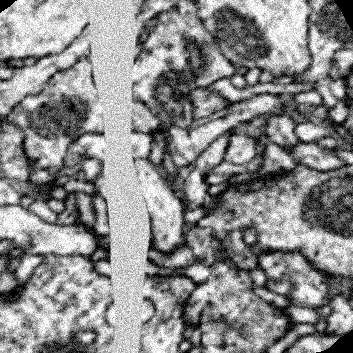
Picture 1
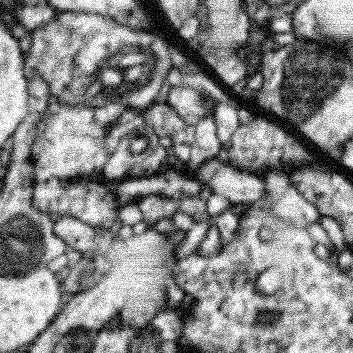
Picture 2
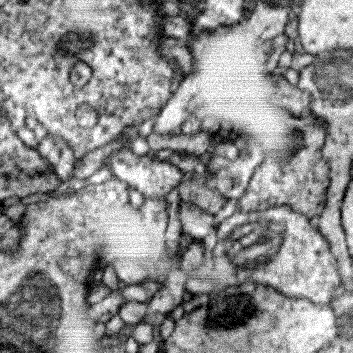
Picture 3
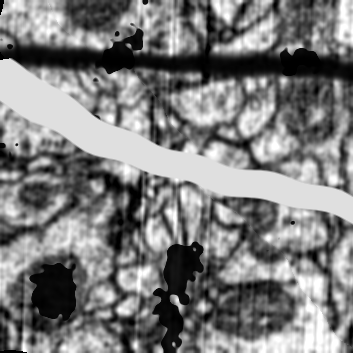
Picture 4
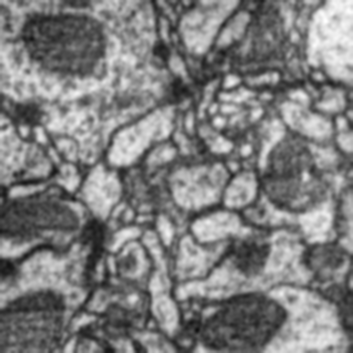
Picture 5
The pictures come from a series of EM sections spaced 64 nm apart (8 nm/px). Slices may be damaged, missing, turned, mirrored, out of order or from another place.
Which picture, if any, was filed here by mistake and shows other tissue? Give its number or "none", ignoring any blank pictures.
none

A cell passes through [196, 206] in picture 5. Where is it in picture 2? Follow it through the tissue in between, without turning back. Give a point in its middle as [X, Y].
[240, 187]

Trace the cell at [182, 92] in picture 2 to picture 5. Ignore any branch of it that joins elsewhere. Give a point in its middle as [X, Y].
[212, 227]

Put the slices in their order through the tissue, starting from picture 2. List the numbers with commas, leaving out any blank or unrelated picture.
2, 3, 1, 4, 5

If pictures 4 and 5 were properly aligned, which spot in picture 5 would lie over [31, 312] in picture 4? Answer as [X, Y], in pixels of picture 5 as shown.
[14, 346]

